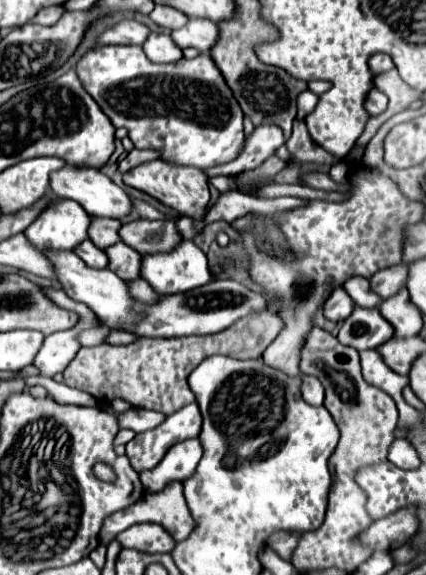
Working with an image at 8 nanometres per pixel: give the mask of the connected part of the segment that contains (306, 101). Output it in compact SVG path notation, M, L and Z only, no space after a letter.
M303 91L301 95L299 95L299 99L297 99L297 107L299 107L299 119L305 119L313 109L315 109L315 105L317 105L317 95L313 93L313 91Z

